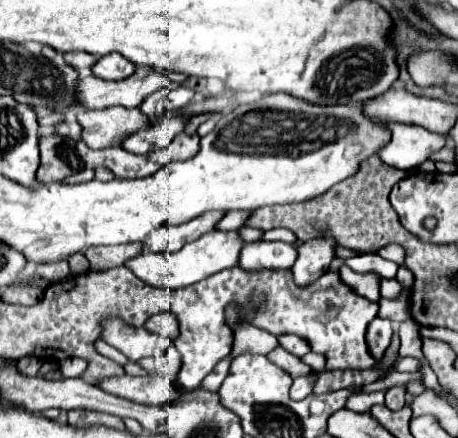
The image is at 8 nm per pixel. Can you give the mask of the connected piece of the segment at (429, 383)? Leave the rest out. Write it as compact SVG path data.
M424 364L424 368L420 370L422 374L424 374L423 383L426 388L432 389L436 394L442 396L441 387L438 383L438 378L436 378L436 374L432 370L430 370L430 366L428 364Z

